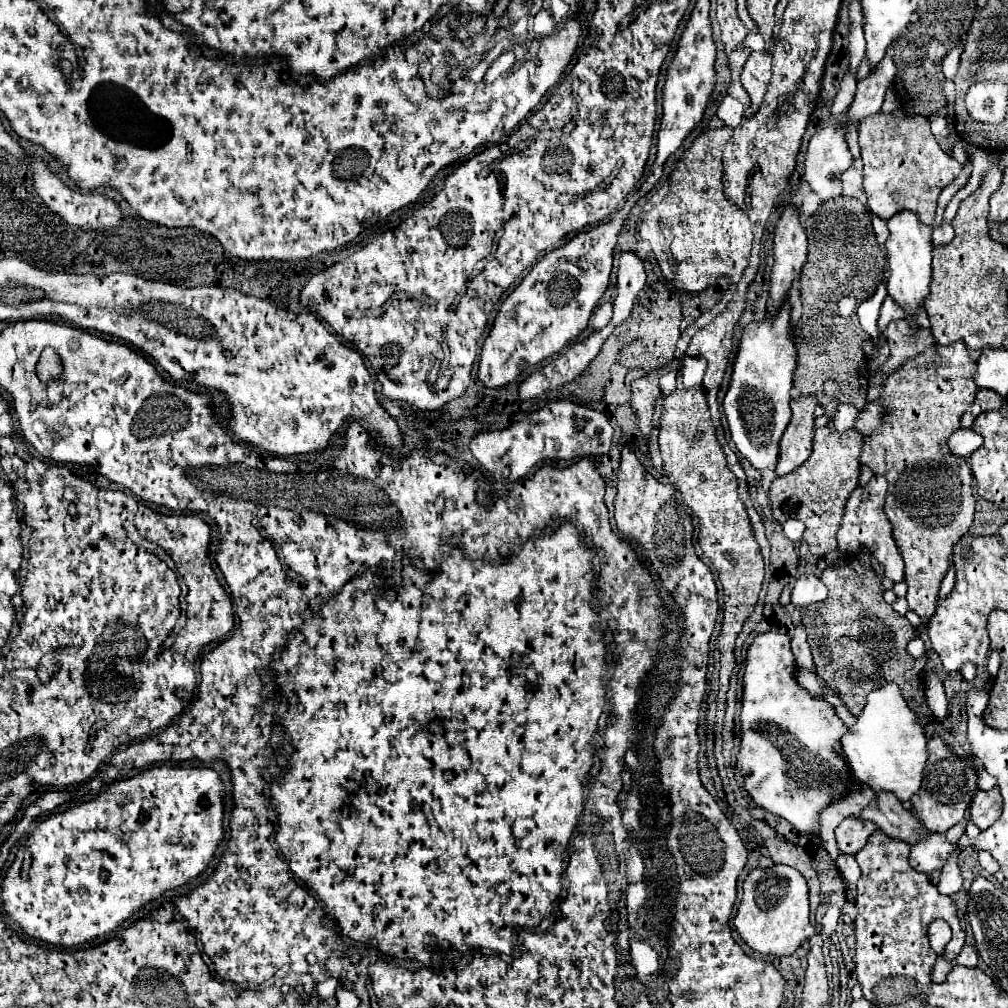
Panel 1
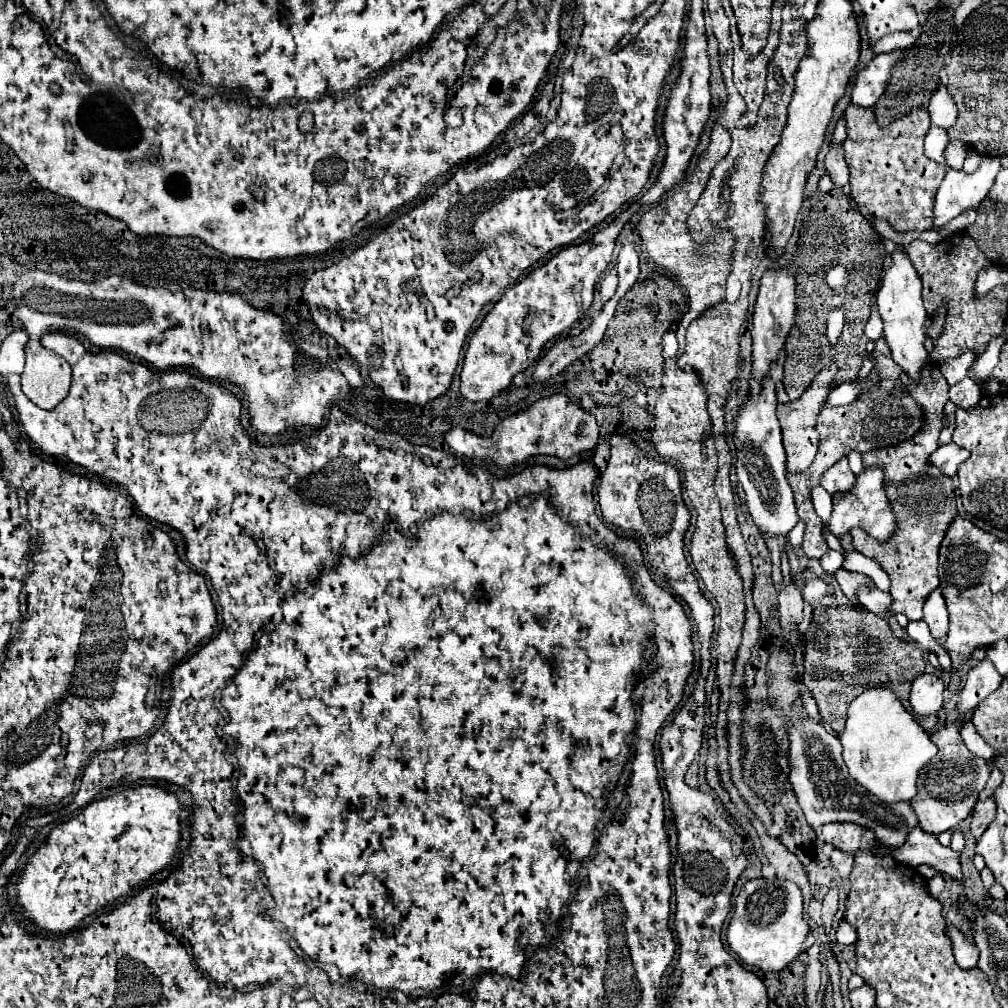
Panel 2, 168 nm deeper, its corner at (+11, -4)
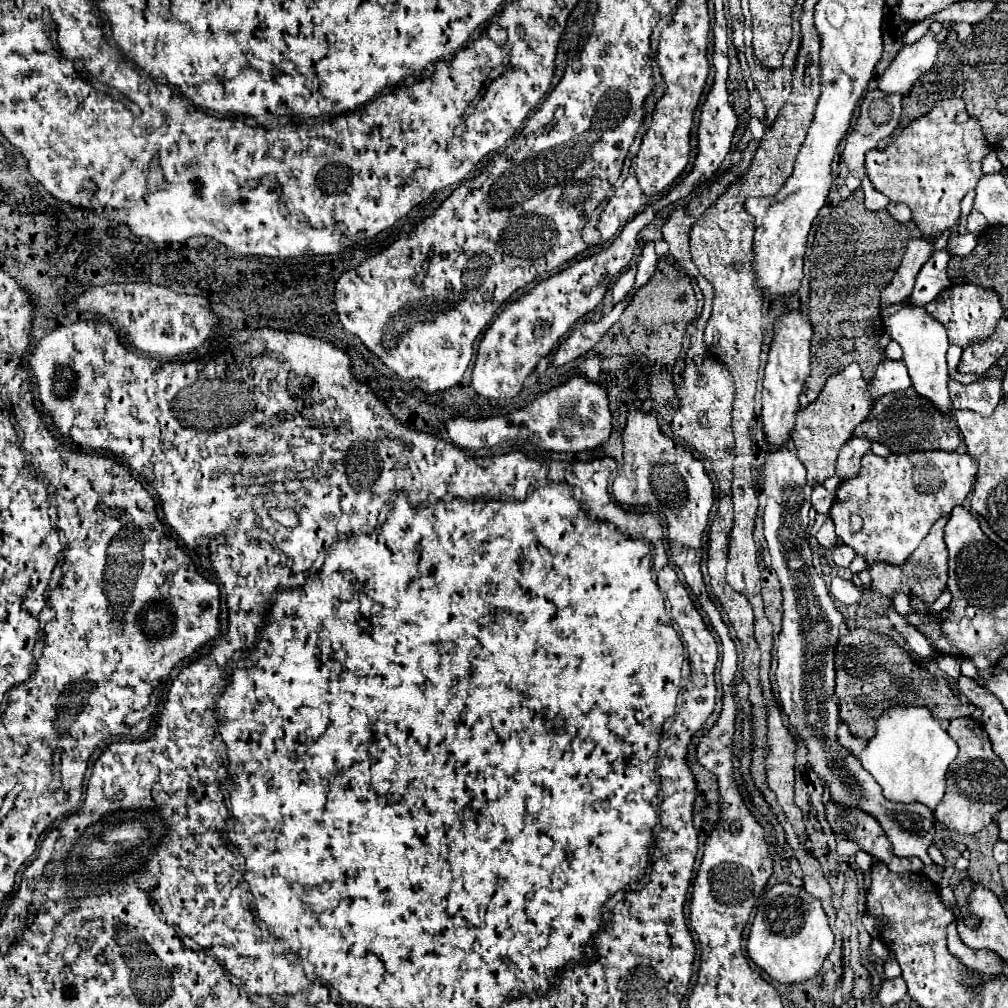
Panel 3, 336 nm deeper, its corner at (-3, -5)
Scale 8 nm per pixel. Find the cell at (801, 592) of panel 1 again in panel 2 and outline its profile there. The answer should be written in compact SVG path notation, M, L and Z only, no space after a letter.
M818 577L816 579L808 579L800 589L802 589L802 595L804 595L806 603L814 603L814 601L818 601L818 599L828 595L828 585Z

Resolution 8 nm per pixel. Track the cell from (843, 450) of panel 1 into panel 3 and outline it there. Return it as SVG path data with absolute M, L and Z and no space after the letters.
M912 386L904 392L886 394L876 400L872 406L872 414L860 426L856 426L854 436L868 438L870 442L880 442L890 448L892 454L910 454L910 452L924 452L924 450L956 450L960 446L960 432L952 414L944 418L936 406L928 404L926 398L920 398Z

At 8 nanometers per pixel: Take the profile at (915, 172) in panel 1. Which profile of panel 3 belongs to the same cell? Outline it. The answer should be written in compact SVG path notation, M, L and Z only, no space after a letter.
M962 98L940 100L926 116L912 120L884 150L870 150L866 154L866 174L874 188L890 198L892 204L906 204L912 210L912 222L918 226L922 236L938 238L948 228L954 228L960 218L960 202L962 198L976 188L978 178L982 176L980 160L990 152L986 138L982 136L982 128L976 120L968 120L966 124L956 124L954 116L964 110Z

